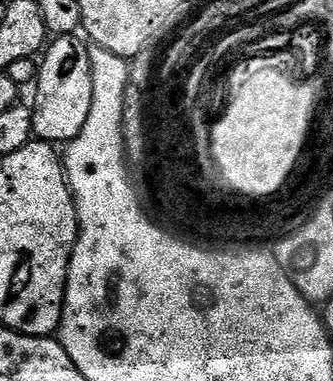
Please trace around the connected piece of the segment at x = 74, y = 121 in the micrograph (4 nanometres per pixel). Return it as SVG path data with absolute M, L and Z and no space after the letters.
M75 34L55 38L45 50L39 62L38 75L34 80L34 101L30 106L33 111L33 131L37 140L48 141L51 144L66 145L83 130L92 105L92 73L89 44Z

